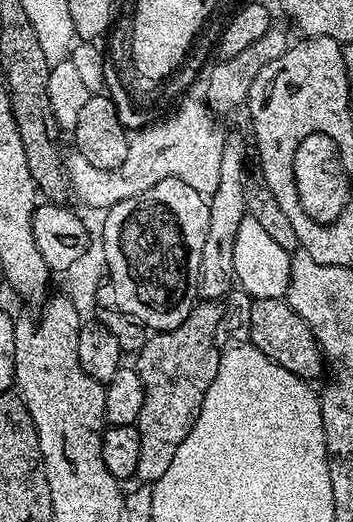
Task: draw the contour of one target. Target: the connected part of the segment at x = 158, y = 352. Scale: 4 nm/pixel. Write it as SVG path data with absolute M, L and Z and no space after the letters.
M197 301L190 316L186 316L186 320L178 324L178 328L162 330L145 337L143 348L135 355L134 369L138 372L144 389L142 412L135 425L142 444L142 452L138 452L138 468L135 476L137 483L154 484L166 473L166 468L170 468L178 452L178 444L186 440L190 428L196 423L196 417L202 408L202 400L206 400L206 392L210 384L214 384L214 376L218 376L222 350L214 340L214 328L218 328L218 319L221 316L220 302Z

